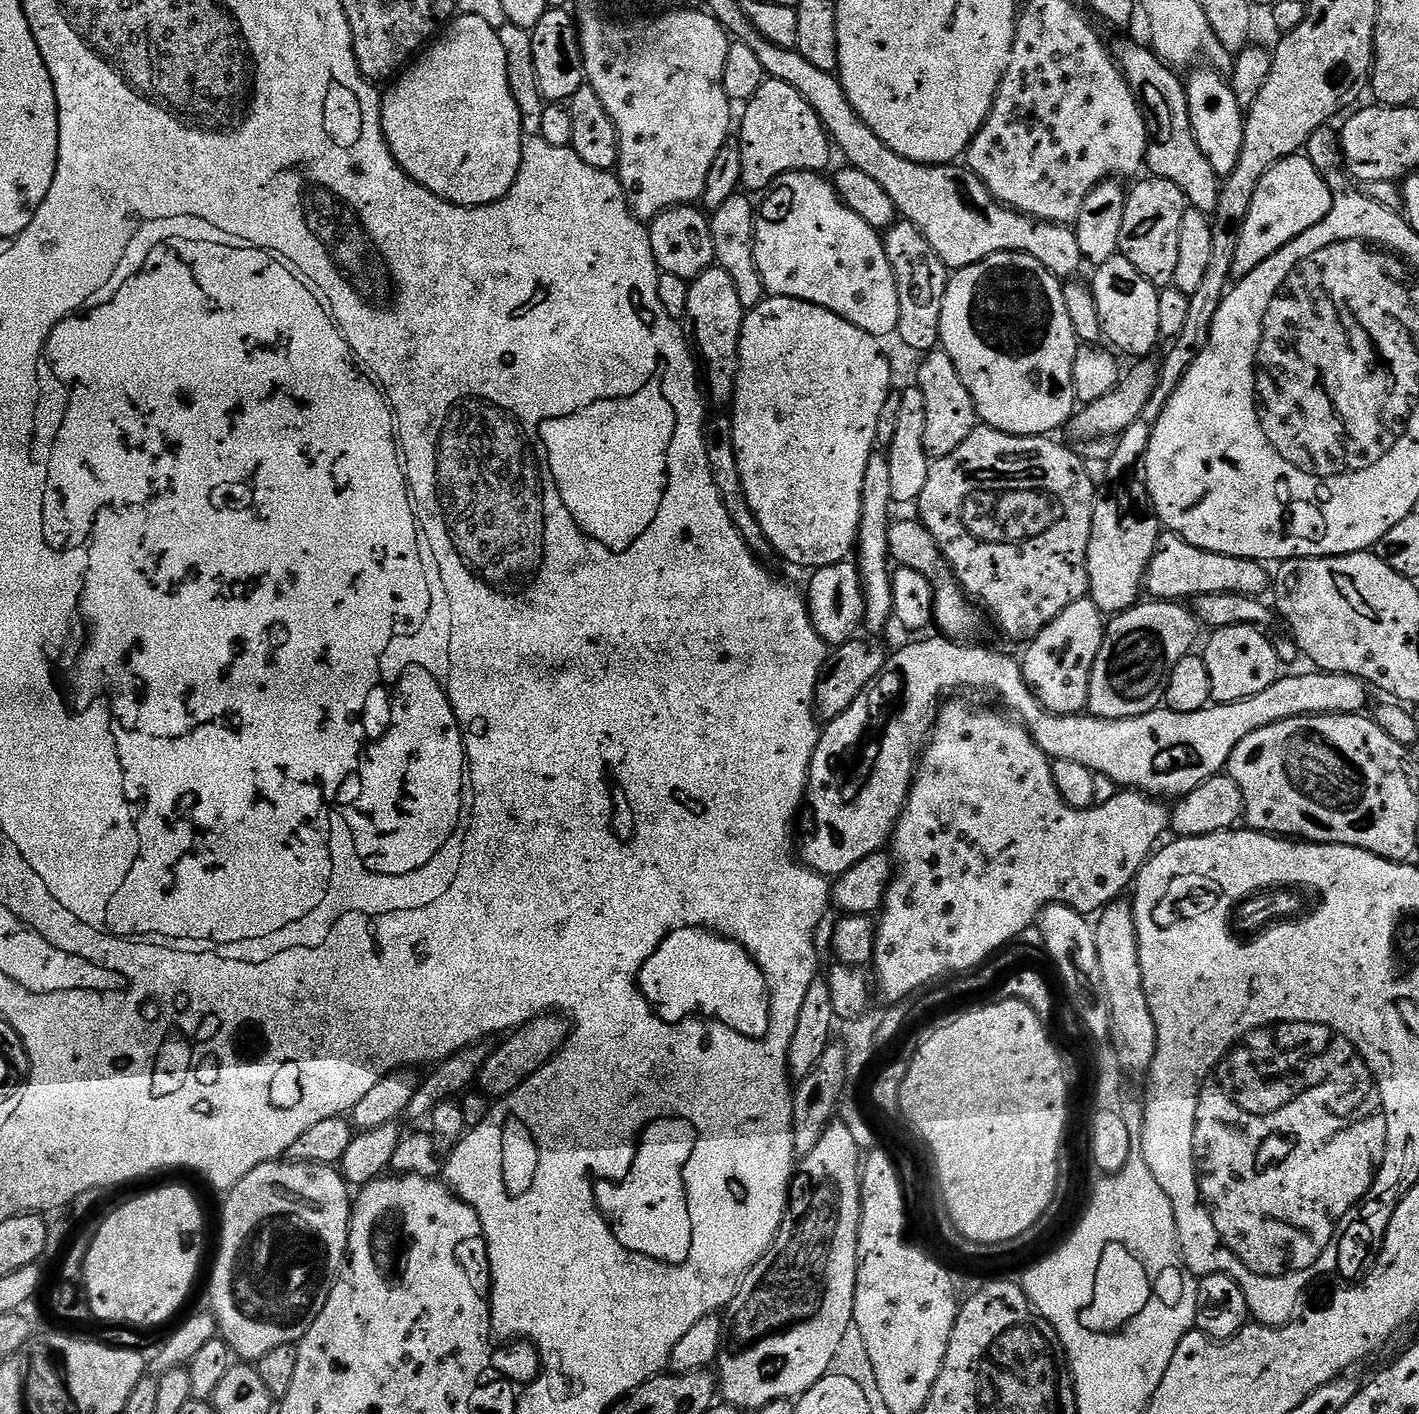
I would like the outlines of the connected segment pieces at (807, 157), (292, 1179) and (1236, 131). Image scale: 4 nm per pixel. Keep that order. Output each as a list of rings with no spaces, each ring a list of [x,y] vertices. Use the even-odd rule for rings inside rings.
[[[765,79],[758,94],[747,101],[745,108],[748,109],[744,117],[738,120],[738,137],[742,160],[741,185],[745,189],[748,187],[749,193],[771,189],[772,183],[788,172],[825,171],[824,167],[832,160],[832,152],[834,156],[834,145],[810,102],[806,102],[794,86]]]
[[[287,1158],[271,1160],[269,1164],[258,1166],[238,1182],[226,1196],[228,1201],[224,1204],[224,1213],[220,1216],[220,1253],[216,1256],[216,1269],[210,1278],[209,1309],[216,1319],[219,1335],[229,1343],[233,1353],[243,1361],[255,1362],[264,1357],[270,1350],[277,1349],[283,1344],[297,1343],[308,1332],[314,1318],[325,1305],[329,1290],[335,1284],[336,1277],[340,1275],[348,1255],[348,1227],[352,1225],[353,1197],[348,1196],[350,1185],[335,1167],[327,1164],[293,1164]]]
[[[1208,66],[1196,71],[1193,71],[1191,73],[1193,76],[1187,77],[1186,80],[1190,126],[1198,142],[1198,150],[1206,154],[1206,162],[1214,166],[1217,176],[1226,178],[1234,170],[1234,166],[1238,166],[1238,158],[1242,154],[1246,112],[1238,102],[1231,83],[1225,77],[1223,80],[1220,77],[1223,75],[1219,71]],[[1200,70],[1201,72],[1196,72]]]

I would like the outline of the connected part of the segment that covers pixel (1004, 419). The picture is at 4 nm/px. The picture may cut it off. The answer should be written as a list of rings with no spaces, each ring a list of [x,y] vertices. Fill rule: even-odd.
[[[999,252],[982,262],[955,269],[951,273],[946,286],[946,298],[942,302],[940,344],[942,351],[954,362],[954,366],[958,370],[958,378],[962,378],[966,390],[970,390],[970,398],[976,407],[977,417],[989,428],[1002,430],[1006,434],[1015,436],[1046,436],[1055,433],[1055,428],[1060,428],[1063,424],[1065,427],[1077,411],[1078,401],[1072,371],[1078,341],[1074,326],[1070,322],[1070,314],[1066,310],[1064,284],[1057,280],[1054,274],[1050,274],[1050,270],[1046,270],[1046,266],[1042,266],[1042,262],[1030,258],[1025,252]]]

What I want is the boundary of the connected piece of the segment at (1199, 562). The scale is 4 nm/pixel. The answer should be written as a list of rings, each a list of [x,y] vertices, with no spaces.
[[[1165,531],[1158,543],[1156,553],[1148,567],[1146,592],[1149,597],[1160,602],[1188,602],[1200,595],[1239,594],[1263,597],[1263,592],[1270,588],[1270,572],[1259,560],[1239,560],[1226,554],[1214,554],[1198,546],[1190,546],[1174,532]]]

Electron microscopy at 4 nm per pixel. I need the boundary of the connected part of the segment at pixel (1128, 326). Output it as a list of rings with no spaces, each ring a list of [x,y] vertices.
[[[1111,256],[1107,262],[1095,269],[1096,277],[1090,280],[1092,297],[1098,306],[1100,331],[1103,339],[1117,353],[1132,356],[1131,358],[1148,358],[1153,354],[1156,343],[1162,337],[1158,330],[1159,291],[1149,280],[1142,278],[1125,256]]]

